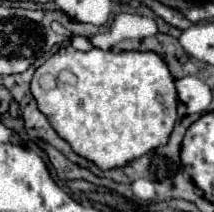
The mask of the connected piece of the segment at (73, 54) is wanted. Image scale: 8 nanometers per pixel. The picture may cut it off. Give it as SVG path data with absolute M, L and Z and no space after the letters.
M65 46L35 70L31 94L53 130L73 148L73 152L95 162L101 170L125 166L127 162L167 144L177 120L175 78L155 52L113 52L99 48L79 52Z

